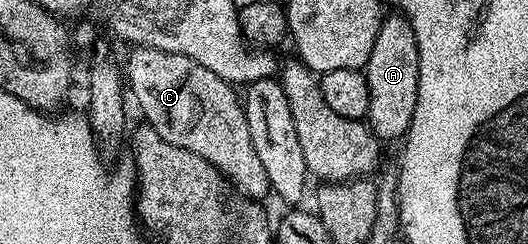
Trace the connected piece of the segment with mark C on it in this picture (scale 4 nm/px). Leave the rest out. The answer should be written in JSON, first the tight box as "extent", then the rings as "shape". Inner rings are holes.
{"extent":[124,46,271,201],"shape":[[[134,46],[129,49],[130,57],[124,64],[124,80],[128,85],[129,95],[134,95],[138,108],[142,111],[141,119],[150,125],[165,142],[186,148],[198,154],[222,173],[227,181],[230,180],[251,201],[261,201],[265,192],[271,191],[268,174],[264,174],[264,166],[260,166],[260,158],[256,158],[256,150],[252,146],[252,138],[248,134],[246,109],[235,89],[224,78],[212,74],[200,62],[192,62],[184,54],[172,54],[155,48]]]}

